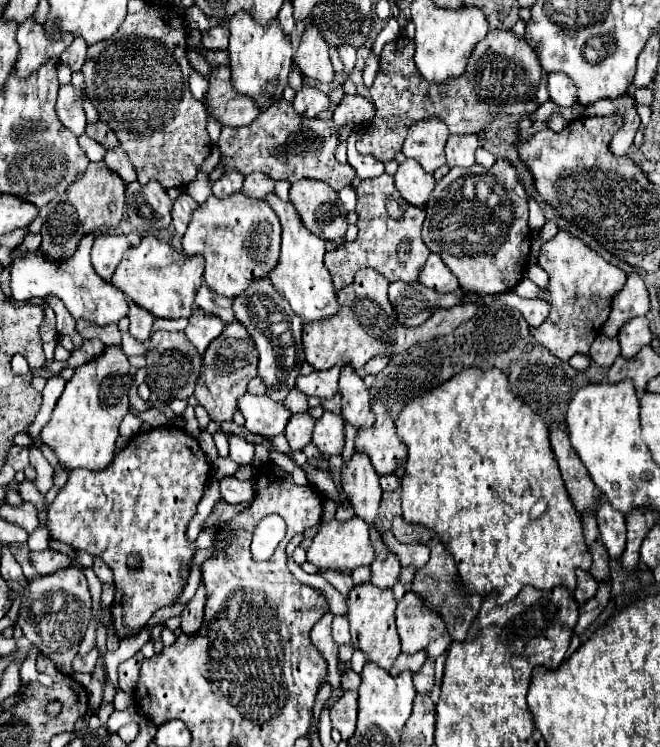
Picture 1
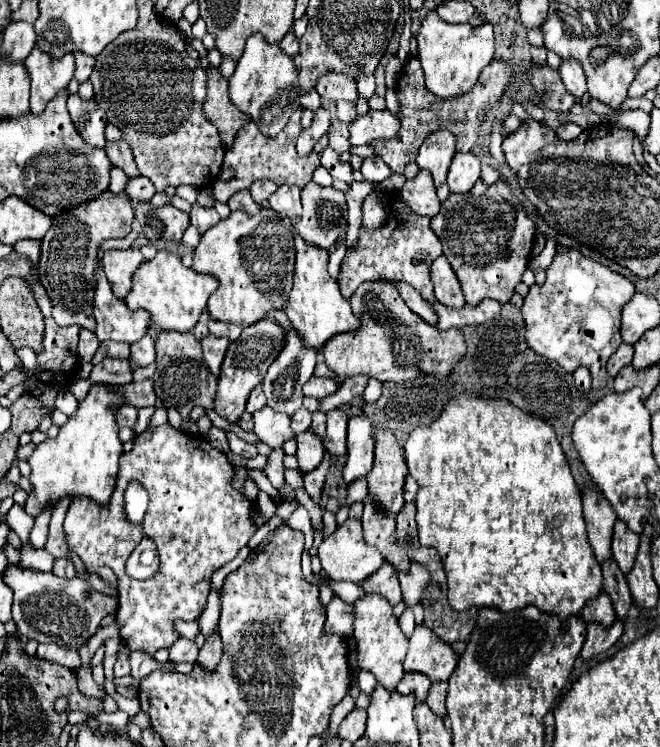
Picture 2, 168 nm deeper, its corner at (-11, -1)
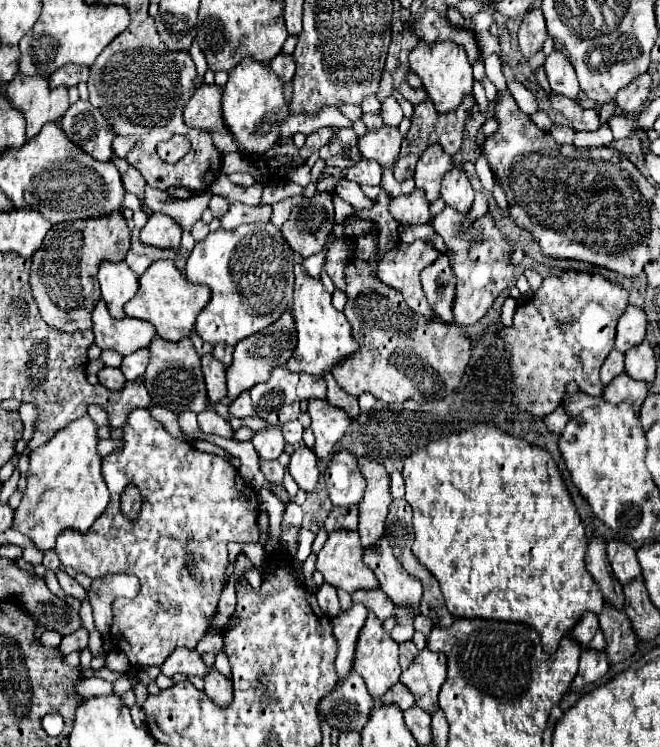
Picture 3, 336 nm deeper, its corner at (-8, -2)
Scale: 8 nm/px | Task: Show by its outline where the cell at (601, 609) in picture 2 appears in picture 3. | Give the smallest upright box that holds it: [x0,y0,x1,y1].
[572,613,606,651]

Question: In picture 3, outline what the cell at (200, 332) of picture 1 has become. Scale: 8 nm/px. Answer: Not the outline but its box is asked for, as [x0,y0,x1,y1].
[202,355,226,409]

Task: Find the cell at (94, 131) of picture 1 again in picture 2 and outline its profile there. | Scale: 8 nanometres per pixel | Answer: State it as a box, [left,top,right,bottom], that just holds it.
[105,140,137,176]

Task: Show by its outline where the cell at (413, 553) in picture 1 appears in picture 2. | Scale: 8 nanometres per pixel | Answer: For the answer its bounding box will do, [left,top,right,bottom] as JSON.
[399,562,429,606]

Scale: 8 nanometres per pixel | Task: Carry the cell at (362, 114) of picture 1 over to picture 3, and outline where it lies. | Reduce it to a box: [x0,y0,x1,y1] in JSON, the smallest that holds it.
[358,125,402,169]

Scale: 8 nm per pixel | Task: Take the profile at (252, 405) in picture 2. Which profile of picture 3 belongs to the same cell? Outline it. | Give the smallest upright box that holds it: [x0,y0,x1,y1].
[228,391,256,419]

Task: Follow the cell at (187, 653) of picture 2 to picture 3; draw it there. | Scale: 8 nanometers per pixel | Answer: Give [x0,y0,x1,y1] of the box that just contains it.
[160,649,208,679]

